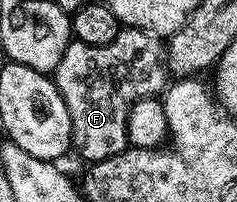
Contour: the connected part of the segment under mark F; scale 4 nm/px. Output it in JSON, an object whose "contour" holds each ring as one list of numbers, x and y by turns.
{"contour":[[138,27,120,29,117,37,100,47,88,43,73,41,65,49,53,78,65,105,69,109,71,122,71,142,74,150,87,159,88,164,99,163,126,151,129,144,127,139,127,118,131,107,141,99,162,96,169,86,169,72,165,58,165,47,156,36,149,31,140,31]]}

